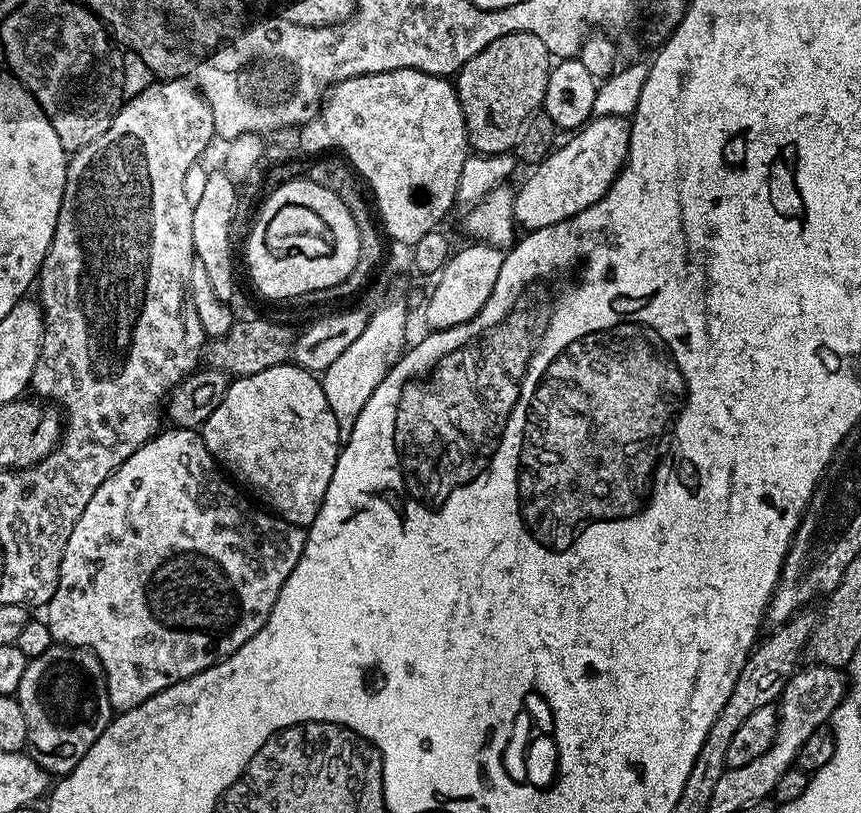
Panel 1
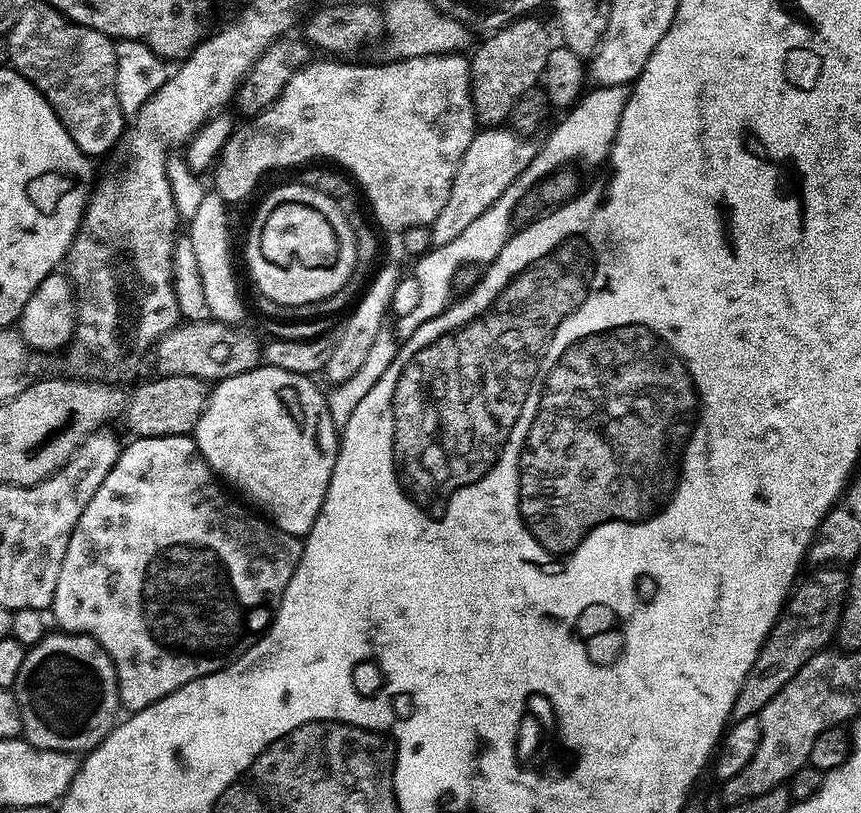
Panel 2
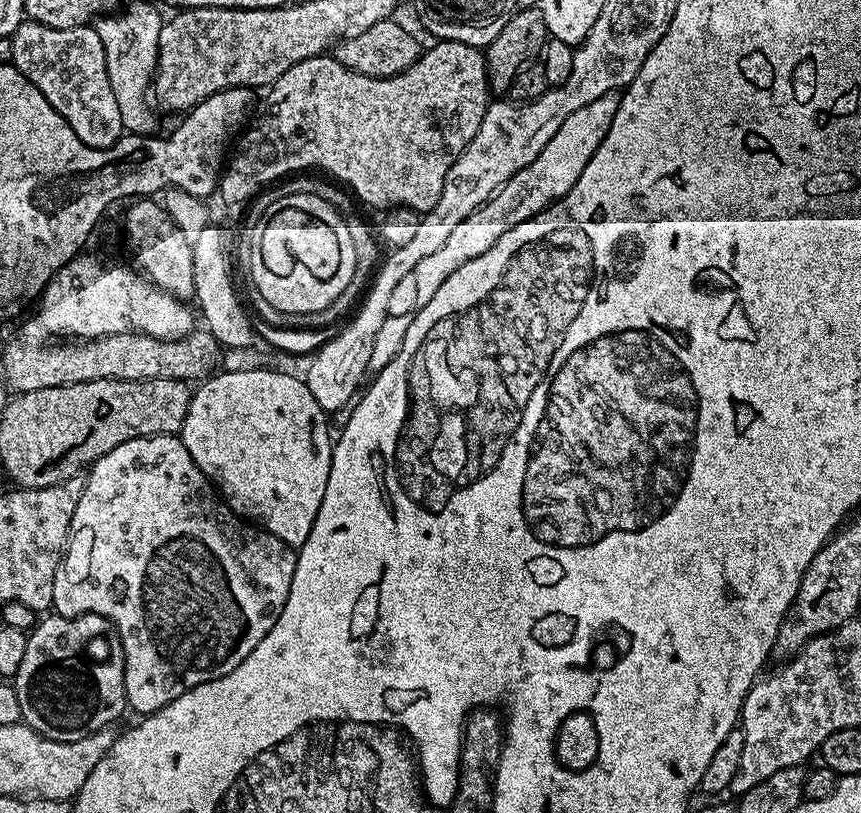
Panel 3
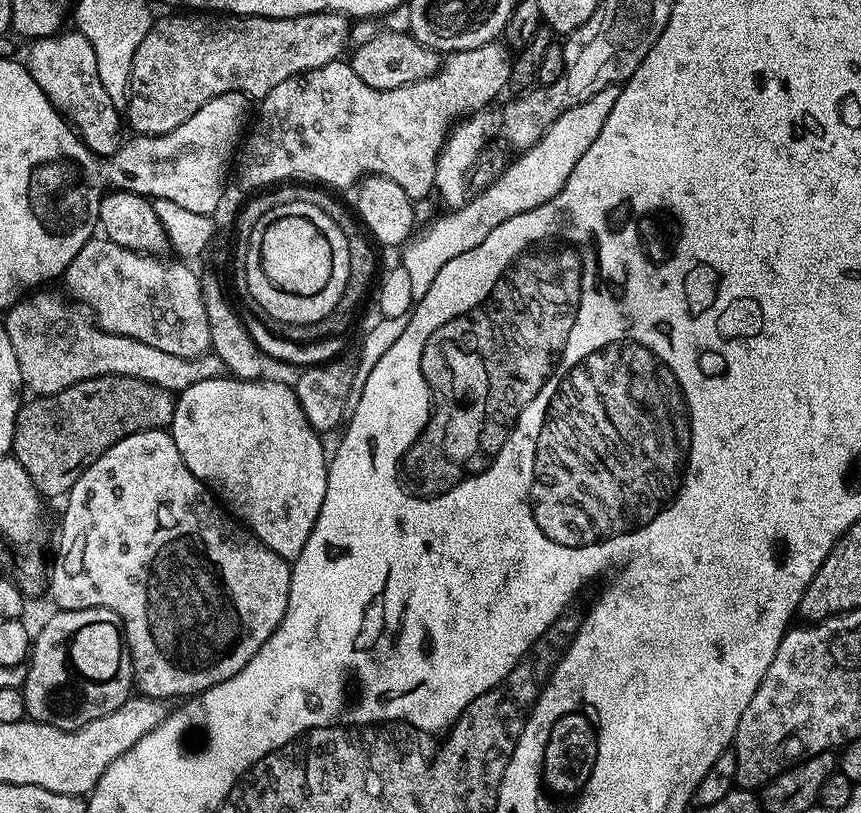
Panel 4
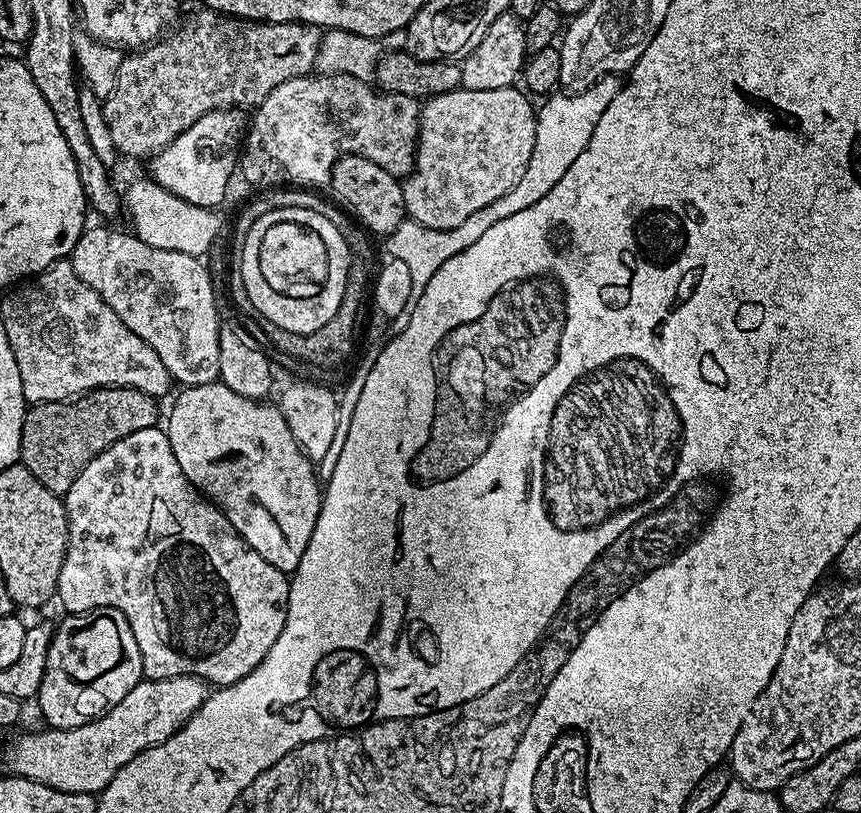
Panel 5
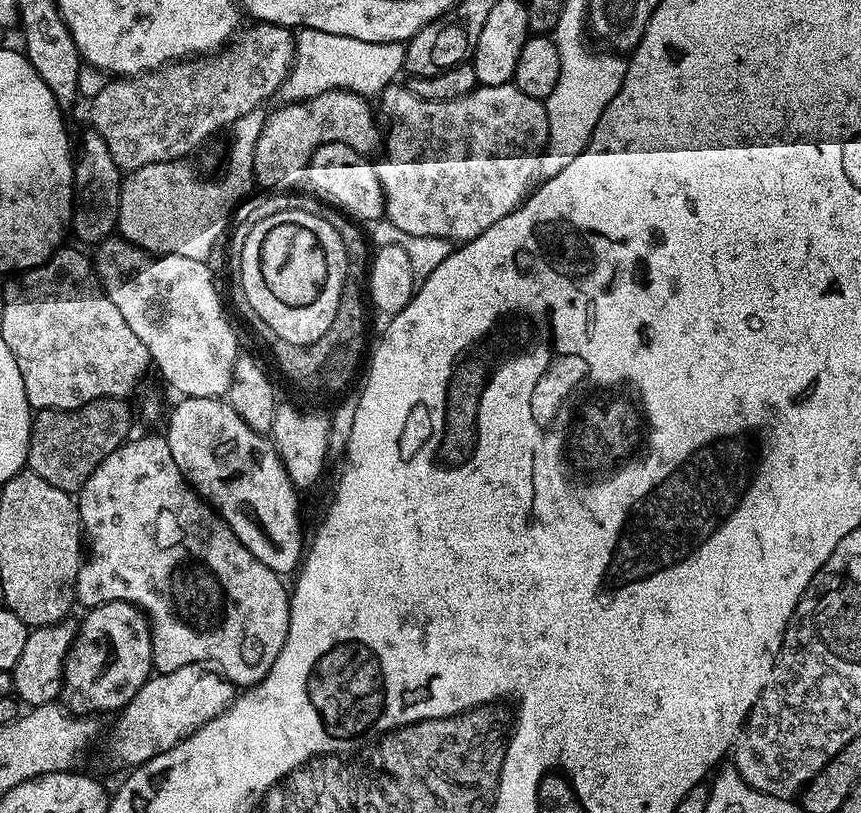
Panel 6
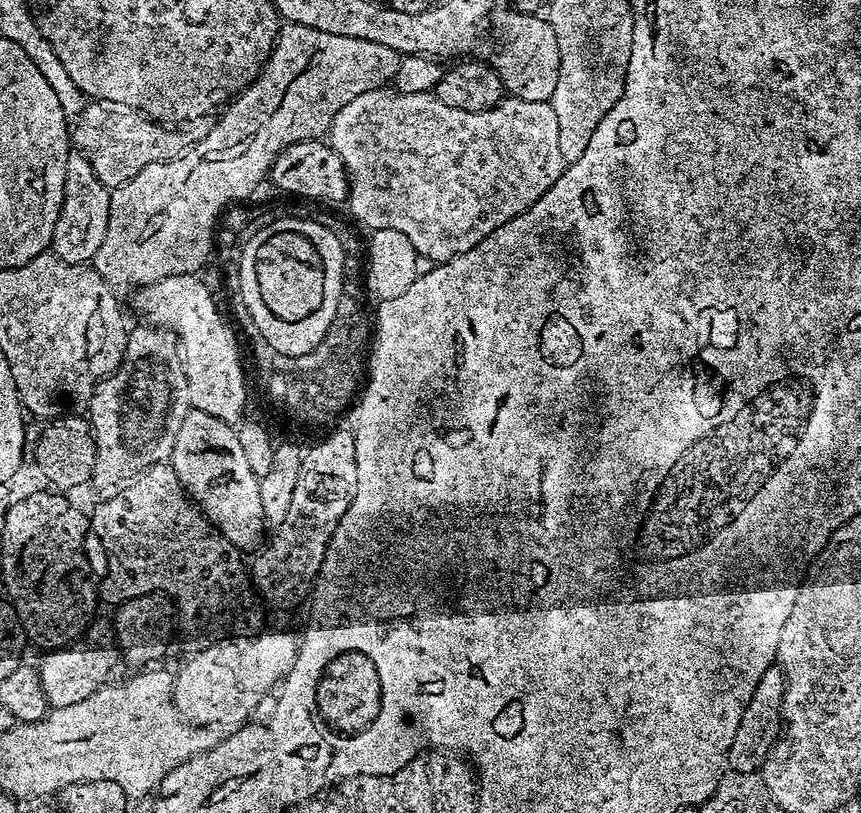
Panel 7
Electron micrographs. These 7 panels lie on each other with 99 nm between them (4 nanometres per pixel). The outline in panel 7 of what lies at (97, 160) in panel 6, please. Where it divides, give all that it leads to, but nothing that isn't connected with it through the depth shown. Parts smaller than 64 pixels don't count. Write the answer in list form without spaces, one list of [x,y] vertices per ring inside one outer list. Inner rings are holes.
[[[75,150],[69,151],[66,162],[66,186],[62,198],[62,210],[54,225],[54,238],[50,249],[53,256],[71,264],[87,264],[95,261],[98,250],[106,239],[106,226],[110,226],[110,200],[112,193],[94,174],[94,166]]]

